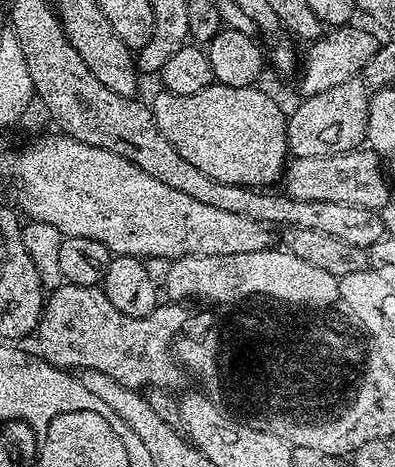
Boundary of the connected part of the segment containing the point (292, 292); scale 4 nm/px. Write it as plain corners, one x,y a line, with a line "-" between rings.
286,248
237,252
229,256
176,258
169,268
165,294
175,304
182,303
182,298
200,298
203,302
235,302
238,298
247,300
252,296
262,296
293,304
309,304
313,308
331,308
334,302
340,301
339,279
301,260

